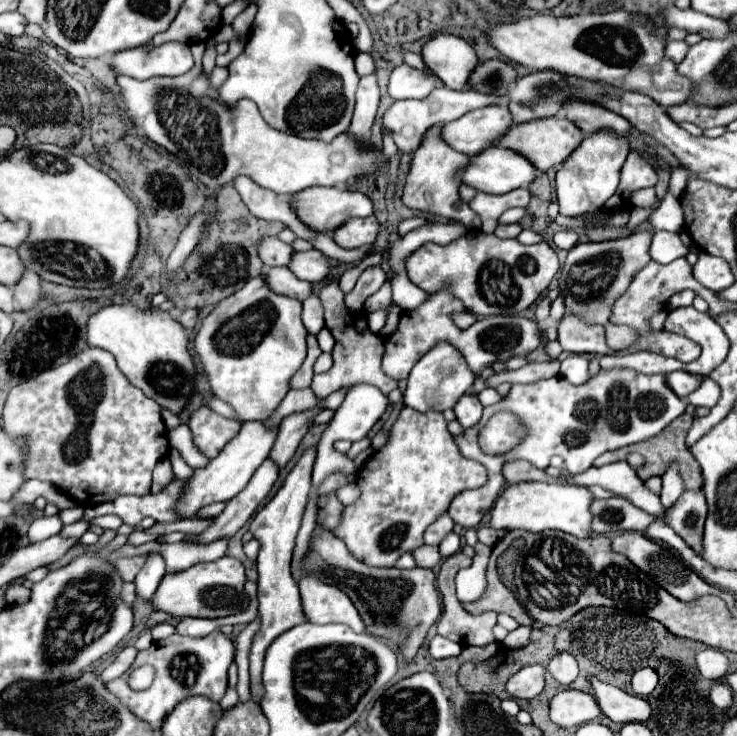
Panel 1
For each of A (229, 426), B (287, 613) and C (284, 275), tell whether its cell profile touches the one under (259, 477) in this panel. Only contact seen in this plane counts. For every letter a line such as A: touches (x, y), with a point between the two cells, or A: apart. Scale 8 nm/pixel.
A: apart
B: touches (251, 517)
C: apart

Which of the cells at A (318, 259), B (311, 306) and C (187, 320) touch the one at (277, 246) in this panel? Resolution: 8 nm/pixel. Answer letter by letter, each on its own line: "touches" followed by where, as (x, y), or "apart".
A: touches (290, 258)
B: apart
C: apart

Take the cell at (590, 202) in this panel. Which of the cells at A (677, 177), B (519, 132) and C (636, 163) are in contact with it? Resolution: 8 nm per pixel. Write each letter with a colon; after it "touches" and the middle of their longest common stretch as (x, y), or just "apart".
A: apart
B: touches (570, 152)
C: touches (620, 170)

